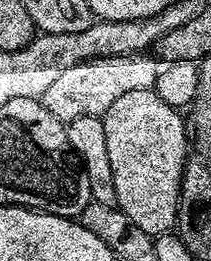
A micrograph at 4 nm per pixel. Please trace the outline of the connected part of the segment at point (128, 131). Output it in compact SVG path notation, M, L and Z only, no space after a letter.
M134 89L134 93L118 97L102 117L110 169L114 172L116 206L138 229L153 237L175 228L180 208L184 162L190 150L190 131L184 128L180 115L177 108L162 101L156 90Z

